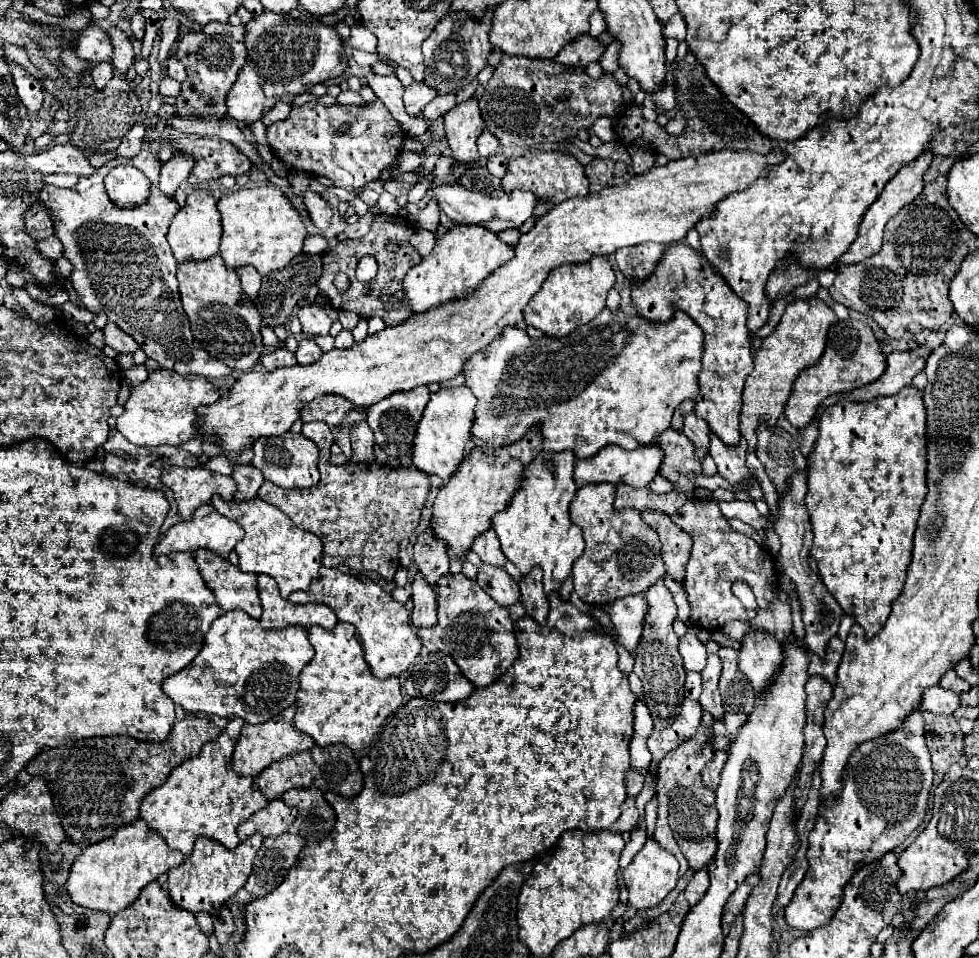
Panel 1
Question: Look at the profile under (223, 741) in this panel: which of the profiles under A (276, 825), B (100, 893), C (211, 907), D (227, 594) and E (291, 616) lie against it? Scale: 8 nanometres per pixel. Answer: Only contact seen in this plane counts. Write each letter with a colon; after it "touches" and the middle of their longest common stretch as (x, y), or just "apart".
A: touches (246, 820)
B: touches (162, 837)
C: touches (212, 840)
D: apart
E: apart

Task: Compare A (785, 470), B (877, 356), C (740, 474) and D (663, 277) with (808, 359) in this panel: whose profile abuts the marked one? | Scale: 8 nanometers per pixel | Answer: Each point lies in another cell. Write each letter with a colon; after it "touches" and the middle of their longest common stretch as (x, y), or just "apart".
A: touches (757, 428)
B: touches (809, 366)
C: touches (746, 443)
D: touches (741, 397)

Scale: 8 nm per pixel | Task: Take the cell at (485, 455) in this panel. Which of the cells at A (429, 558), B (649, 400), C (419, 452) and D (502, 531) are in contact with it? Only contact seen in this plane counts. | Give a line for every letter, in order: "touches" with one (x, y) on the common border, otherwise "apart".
A: touches (440, 540)
B: touches (516, 441)
C: touches (461, 462)
D: touches (517, 492)

